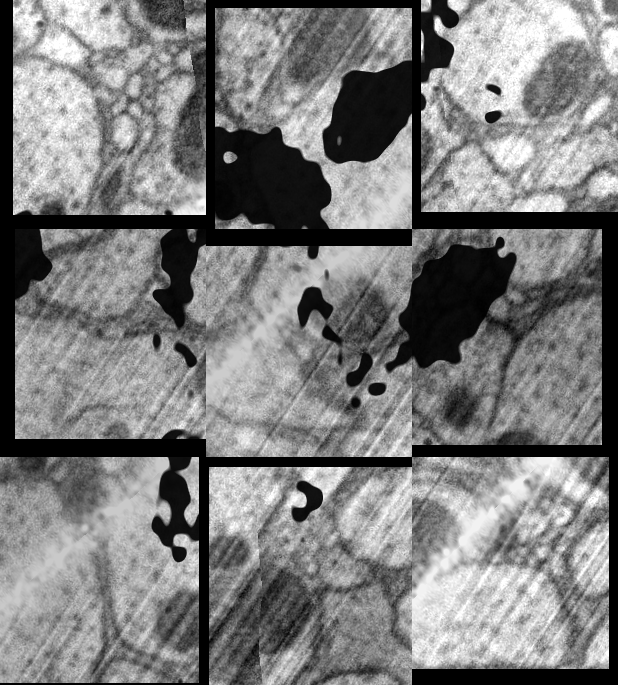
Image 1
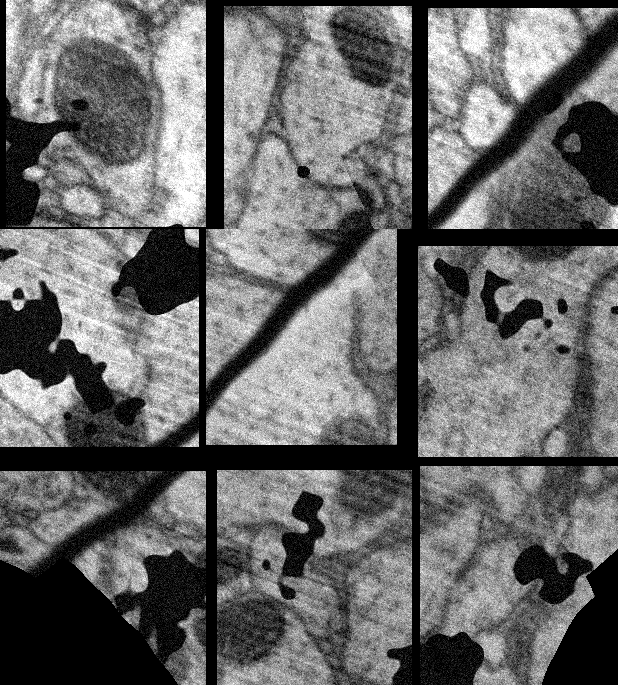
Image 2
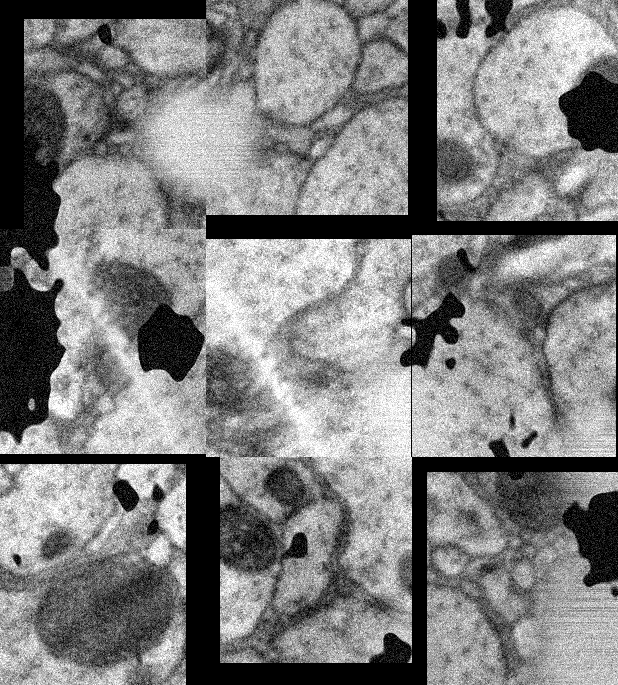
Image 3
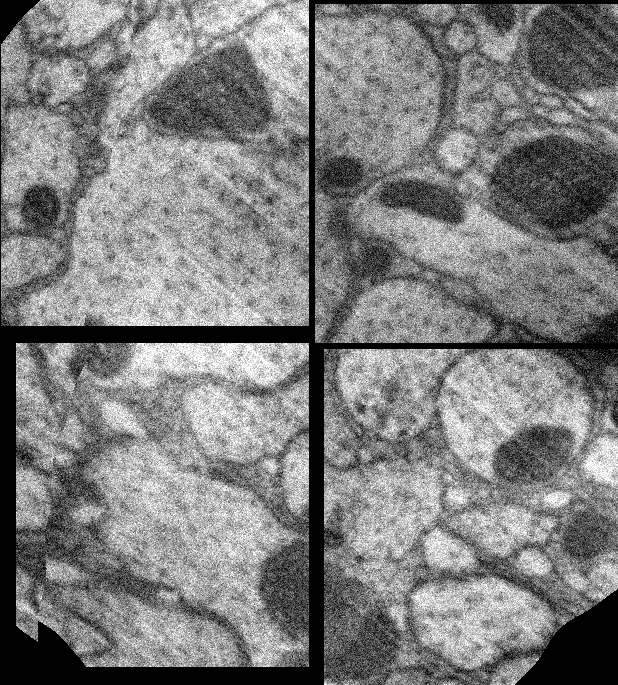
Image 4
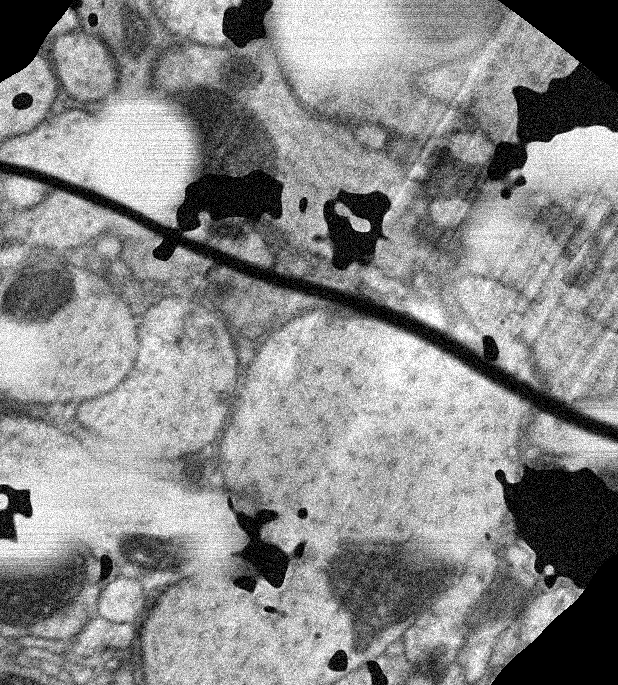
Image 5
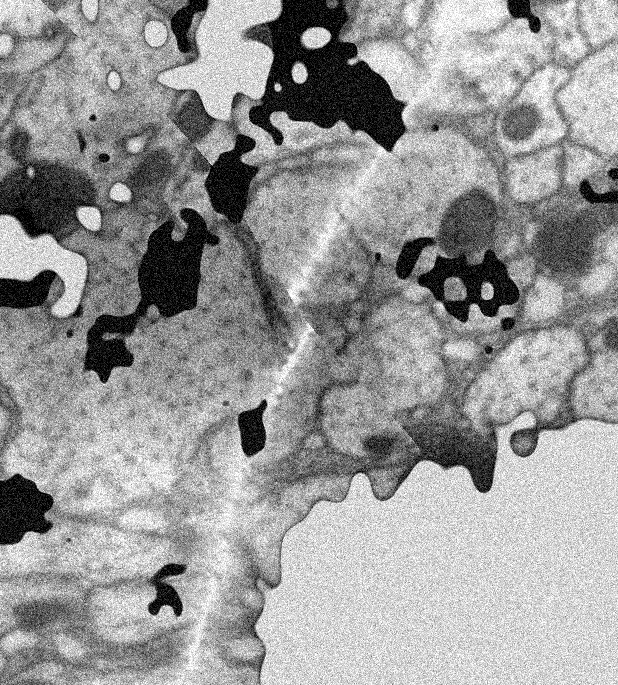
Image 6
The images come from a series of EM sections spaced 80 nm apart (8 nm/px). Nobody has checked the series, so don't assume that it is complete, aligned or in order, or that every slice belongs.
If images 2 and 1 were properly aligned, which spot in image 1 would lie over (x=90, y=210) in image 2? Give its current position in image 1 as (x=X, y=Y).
(x=117, y=149)

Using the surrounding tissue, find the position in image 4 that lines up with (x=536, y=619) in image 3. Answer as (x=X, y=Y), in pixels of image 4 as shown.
(x=480, y=138)

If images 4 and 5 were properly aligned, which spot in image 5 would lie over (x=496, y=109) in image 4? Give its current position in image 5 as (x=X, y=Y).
(x=84, y=649)

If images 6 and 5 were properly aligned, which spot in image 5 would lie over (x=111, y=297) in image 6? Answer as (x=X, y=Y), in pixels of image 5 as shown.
(x=361, y=486)

